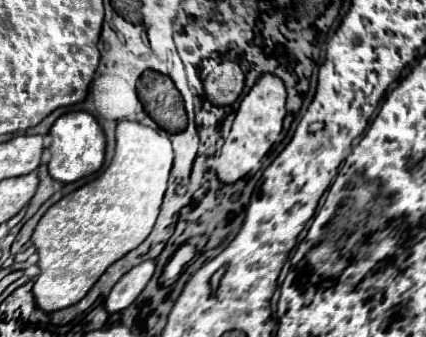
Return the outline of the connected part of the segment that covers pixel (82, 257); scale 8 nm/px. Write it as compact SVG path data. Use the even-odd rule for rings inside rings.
M120 122L116 154L108 170L94 182L74 190L54 204L38 222L32 244L38 252L40 276L34 282L34 302L44 312L56 312L80 302L116 260L138 248L158 218L172 168L172 144L160 130L140 122Z

